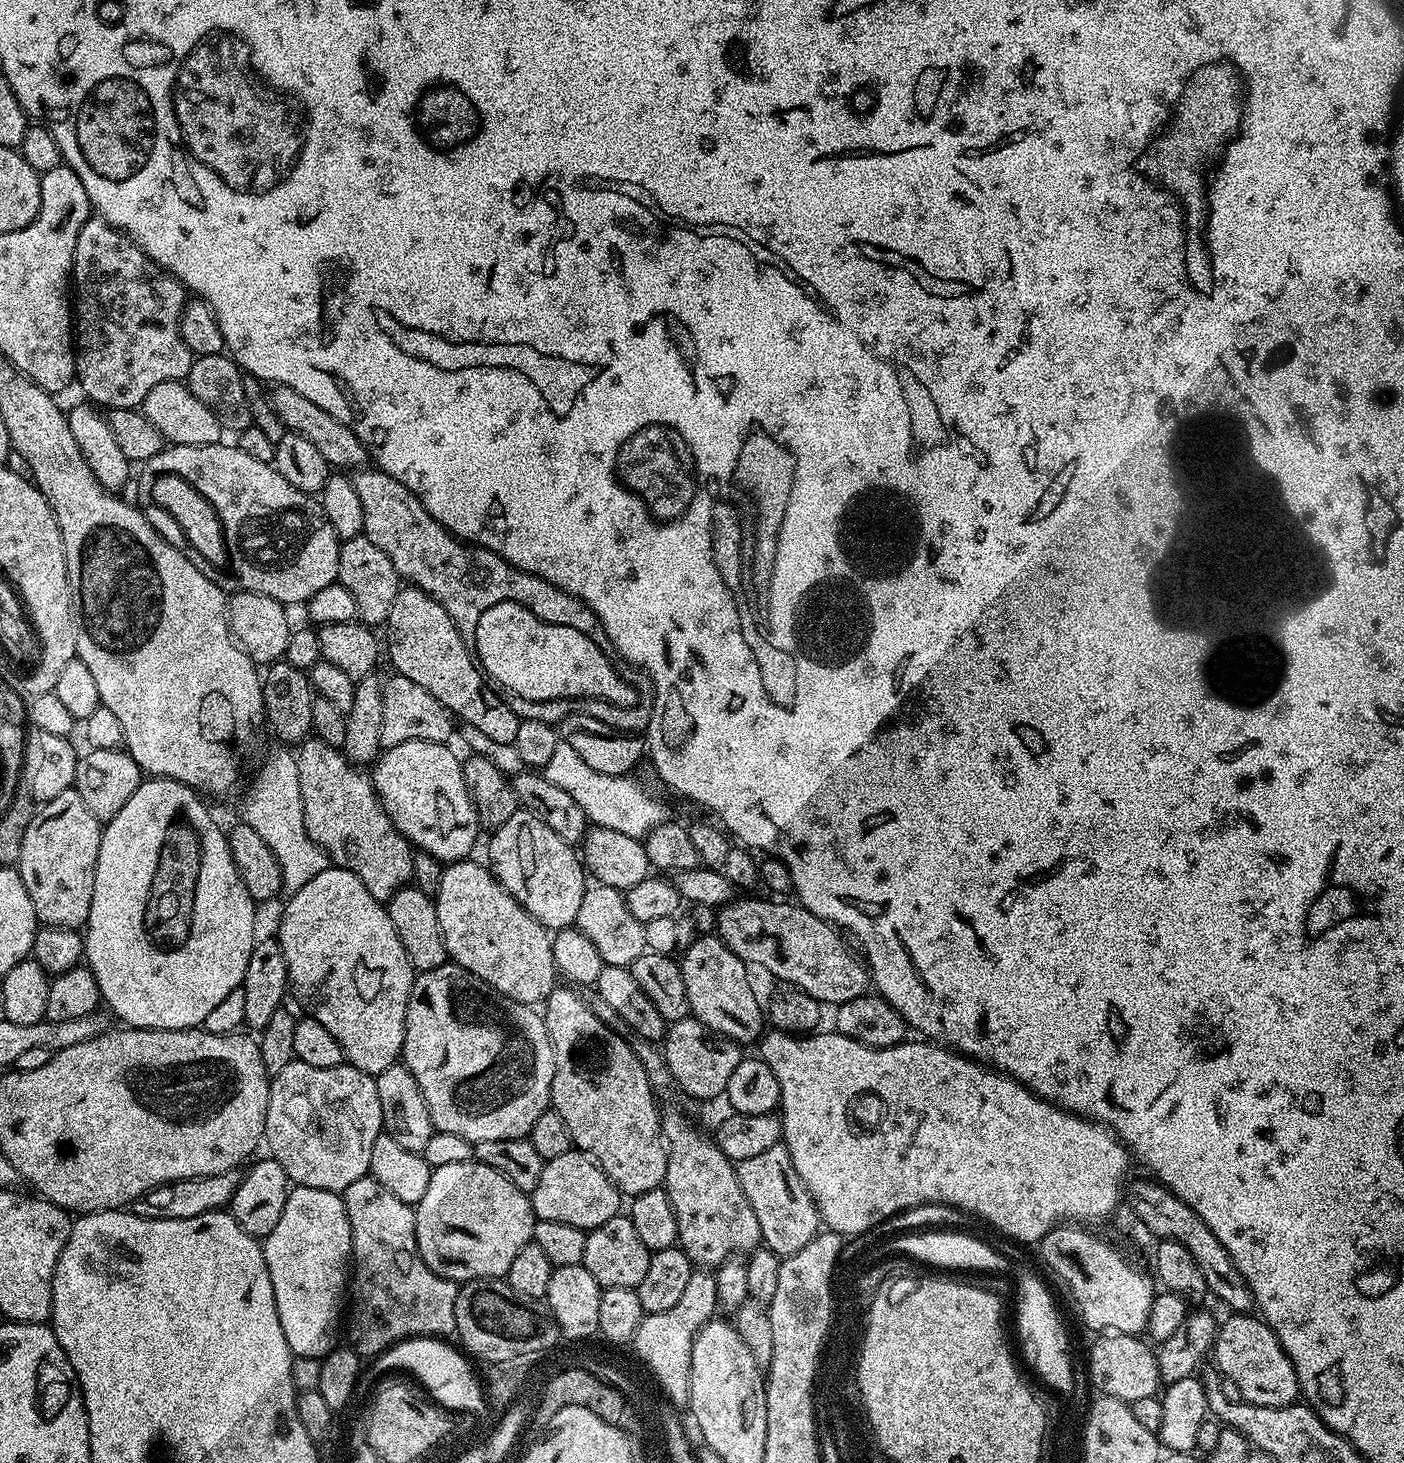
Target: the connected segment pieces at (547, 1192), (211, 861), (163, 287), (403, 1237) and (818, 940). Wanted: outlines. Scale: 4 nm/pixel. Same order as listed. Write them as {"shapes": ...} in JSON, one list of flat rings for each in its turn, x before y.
{"shapes":[[[569,1154,547,1161,542,1170,538,1186,530,1193,532,1211,537,1220,566,1222,566,1226,578,1226,591,1230,610,1222,621,1211,622,1193,612,1187,610,1178,589,1157,583,1154]],[[148,778,145,779,139,786,138,790,134,790,134,795,130,798,130,802,126,802,126,806,122,806,122,810,118,810,118,814,114,819,107,821,103,825,100,833,100,849,98,850,98,862,96,863,96,873,94,874,94,898,90,902,90,914,88,915,88,922,83,929,82,935,84,938,84,960,86,967,94,974,94,978,98,982,98,990,100,991,101,1001,106,1005,107,1011,113,1017,116,1016,127,1027,130,1028,161,1028,162,1030,182,1030,183,1028,199,1028,205,1022,204,1019,231,994,232,991,239,989,244,983,244,975,246,974,246,962,250,962,250,954,252,953,252,946,257,939,256,933,256,908,258,908,257,901,253,900,252,896,246,890,246,886,242,882,240,872,236,868,236,863,232,857,232,851,228,845,228,837,225,829,220,829,220,824,214,817,208,813,208,808,199,800,197,789,189,788,187,784,178,782,177,780,170,780,167,778]],[[89,219,78,233,78,242,74,248,72,280,74,281,74,351,76,354,76,374,74,380,77,385,80,383,81,390,89,396,85,397,93,405,99,406,104,410,111,410,113,408,139,409,144,403,146,394,150,394,150,390,154,390,154,386,158,386,162,382,174,382,175,380,187,381,194,357,192,351,186,346,186,342,182,340,182,334,180,333,180,315,184,309,186,289,175,276,171,276,165,268,155,264,136,245,135,240,131,236,121,232,113,224,107,224,102,219]],[[371,1174,358,1178,358,1182,350,1182,350,1186,346,1186,346,1190,342,1195,344,1205,346,1206,346,1214,350,1218,350,1230,352,1231,352,1258,350,1261,350,1308,352,1304,352,1313,348,1316,347,1340,350,1347,362,1358,376,1358,380,1356,385,1349,389,1349,391,1346,402,1340,407,1340,409,1337,451,1337,456,1330,454,1306,456,1305,458,1284,457,1281,447,1280,438,1274,434,1274,434,1270,430,1270,430,1266,426,1266,426,1262,420,1257,418,1242,416,1241,415,1207,406,1202,402,1202,402,1198,398,1198,395,1194,390,1194,390,1190,386,1190,386,1186,382,1186,382,1182,378,1182]],[[754,897,738,898,717,913,717,933,741,961,768,970,777,981,798,986,819,1003,829,1006,850,1001,869,991,871,973,867,965,854,956,846,944,847,939,834,924,818,918,803,905]]]}

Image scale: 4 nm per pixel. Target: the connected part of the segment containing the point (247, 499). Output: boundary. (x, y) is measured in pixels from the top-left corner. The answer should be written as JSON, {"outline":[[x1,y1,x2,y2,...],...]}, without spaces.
{"outline":[[221,442,206,446,168,444,161,452,154,454,154,458,143,461,142,468,144,473,138,476,141,489,148,490,157,476,178,475,210,502,224,531,230,568,236,571,236,580,243,591,266,594,279,604,293,606,303,605,311,596,318,594,322,586,337,583,340,537,330,526,319,499,302,490,294,490,294,486,290,486,290,482,286,482,286,478,282,478,272,464,250,458,250,454,235,443]]}

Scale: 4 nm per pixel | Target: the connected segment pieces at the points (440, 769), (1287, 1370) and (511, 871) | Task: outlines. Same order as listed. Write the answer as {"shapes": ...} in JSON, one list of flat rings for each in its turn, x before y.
{"shapes":[[[429,740,402,742,398,746,387,749,371,773,376,793,380,795,380,805,386,810,396,829,404,835,409,844,421,852,428,852,441,862,469,859,473,855,472,847,475,846,480,832,482,833,476,807,466,790,461,757,456,757,448,747,447,743,435,744]],[[1232,1314,1229,1320,1221,1319,1216,1330,1216,1343,1213,1344,1211,1355,1221,1377,1230,1378,1241,1390,1241,1398,1245,1404,1254,1406,1274,1406,1285,1408,1288,1404,1297,1403,1301,1395,1300,1383,1296,1368,1290,1362,1282,1342,1274,1334,1269,1324,1256,1314]],[[518,810,510,814,510,819,491,833,492,841,488,844,488,860,492,875,506,891,514,897,518,903,533,918,549,930,559,930,573,927,578,918,578,906,582,906,582,894,586,887,586,869,573,845,566,843,542,818,538,818,533,812]]]}

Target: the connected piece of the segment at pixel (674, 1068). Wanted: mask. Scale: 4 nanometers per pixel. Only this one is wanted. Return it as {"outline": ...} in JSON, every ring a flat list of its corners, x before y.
{"outline":[[698,1019,674,1020,667,1025,662,1041,662,1053,672,1079,696,1100,723,1097,728,1090,730,1074,742,1058,741,1045,728,1036,710,1030]]}

